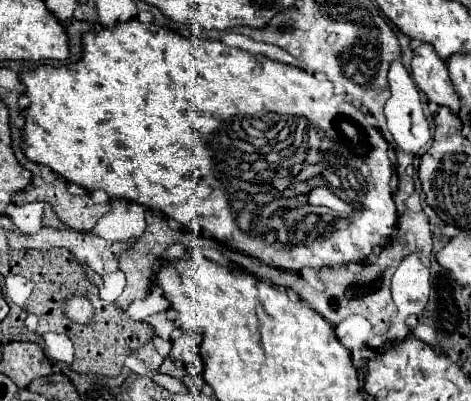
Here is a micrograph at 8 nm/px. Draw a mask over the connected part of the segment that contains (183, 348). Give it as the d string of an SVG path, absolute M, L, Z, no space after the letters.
M184 332L178 340L172 340L172 352L170 354L174 360L180 360L184 364L198 358L200 348L198 348L198 338L194 336L194 332Z

